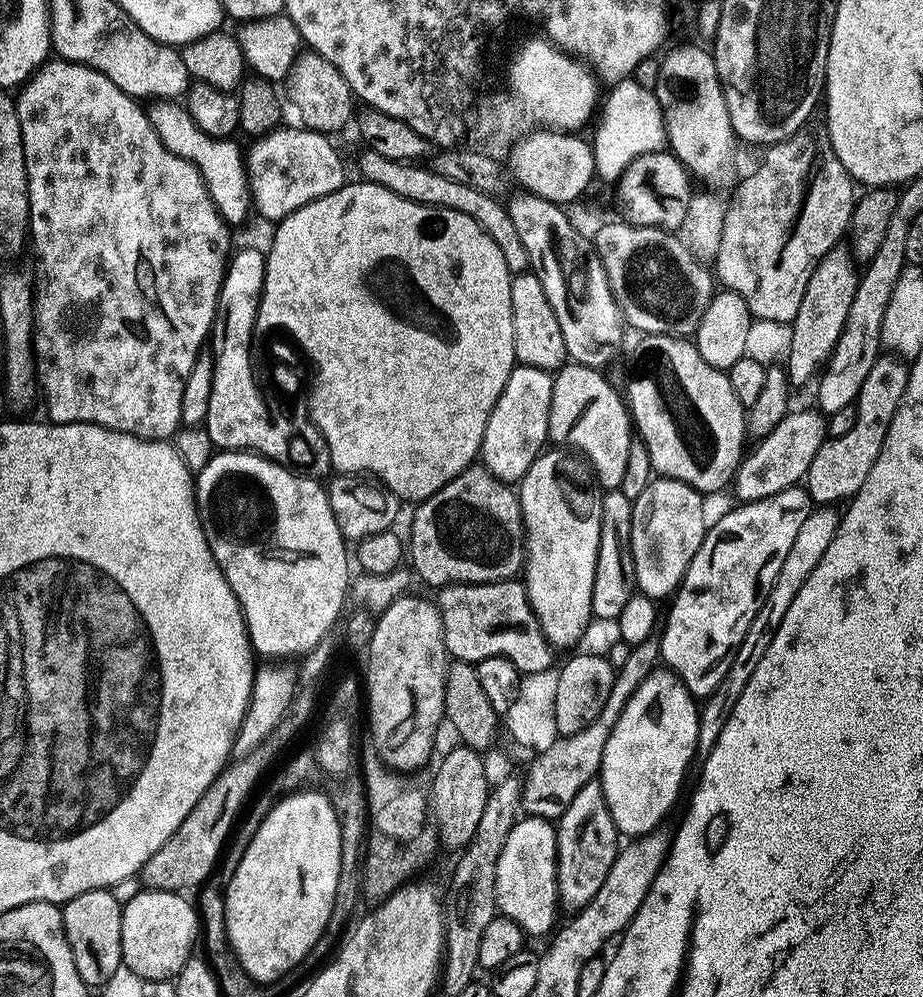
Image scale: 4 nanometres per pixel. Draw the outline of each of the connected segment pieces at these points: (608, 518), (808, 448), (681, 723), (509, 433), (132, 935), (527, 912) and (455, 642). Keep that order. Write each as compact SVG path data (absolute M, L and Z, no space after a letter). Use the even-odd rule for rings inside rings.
M608 490L600 496L600 541L592 591L592 615L597 621L615 621L622 614L622 606L626 606L626 602L630 602L634 595L636 571L632 565L633 503L619 490Z
M789 411L784 419L759 441L756 449L749 451L741 459L734 477L737 501L751 502L766 500L782 490L799 485L808 475L814 454L825 443L824 424L817 412Z
M657 670L634 690L630 702L622 710L610 738L606 738L606 750L602 754L602 762L598 779L600 789L608 803L610 814L616 823L617 833L628 835L628 838L639 838L653 833L661 827L663 820L672 812L680 791L684 788L684 779L688 776L688 767L692 759L698 756L699 720L701 709L698 707L687 686L676 677L671 670Z
M517 366L486 422L486 434L480 447L485 467L505 482L519 482L530 470L530 466L549 443L548 419L552 401L551 371L542 368Z
M153 887L147 891L130 897L123 905L122 964L141 981L166 980L175 977L193 955L192 943L198 940L198 912L187 895Z
M524 816L517 820L498 858L495 888L499 915L509 916L529 937L544 936L549 931L548 936L557 927L556 828L553 821L551 824L540 816Z
M519 579L450 584L439 589L438 596L449 657L460 662L479 662L491 656L505 656L522 674L547 672L553 667L553 645L536 616L527 587Z

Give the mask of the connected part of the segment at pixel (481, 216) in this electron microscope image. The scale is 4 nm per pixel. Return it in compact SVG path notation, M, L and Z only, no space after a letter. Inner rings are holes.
M371 146L365 147L365 152L360 156L360 172L365 181L369 184L377 184L394 194L398 194L407 200L413 200L419 204L429 204L435 208L449 208L466 214L466 218L474 218L494 242L502 250L502 258L506 258L506 266L511 268L513 273L519 274L529 267L528 254L530 248L523 244L518 231L514 228L511 215L507 207L495 196L488 196L481 190L471 186L463 185L451 178L442 177L435 172L431 166L425 166L420 162L405 162L403 160L391 160L382 154L378 154Z

